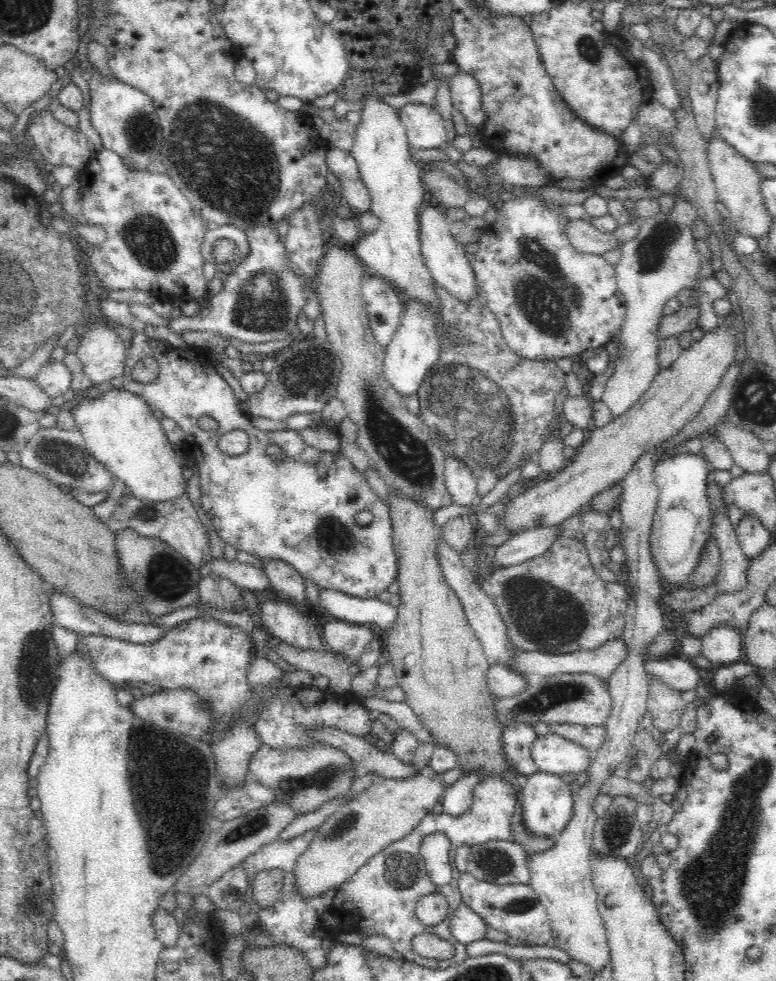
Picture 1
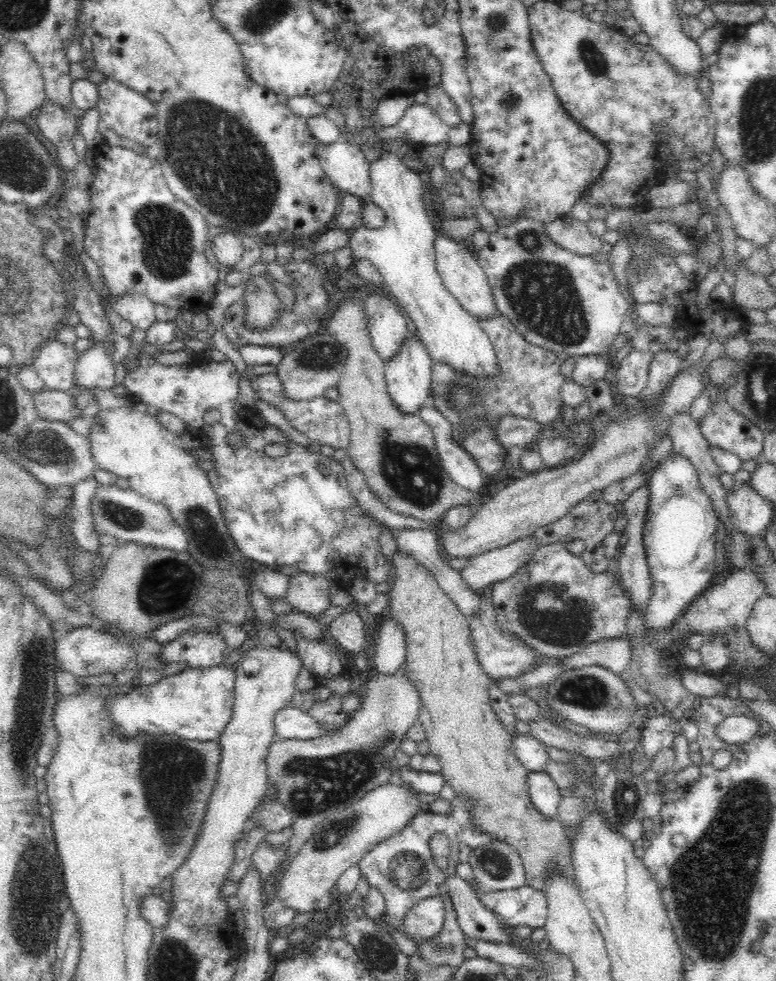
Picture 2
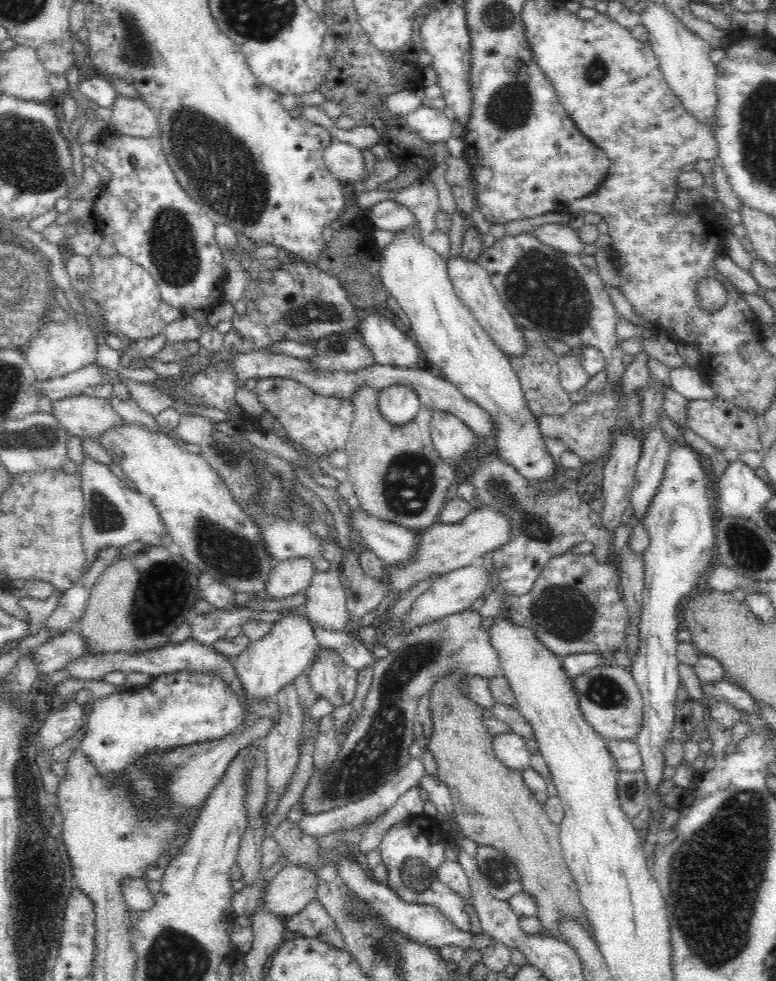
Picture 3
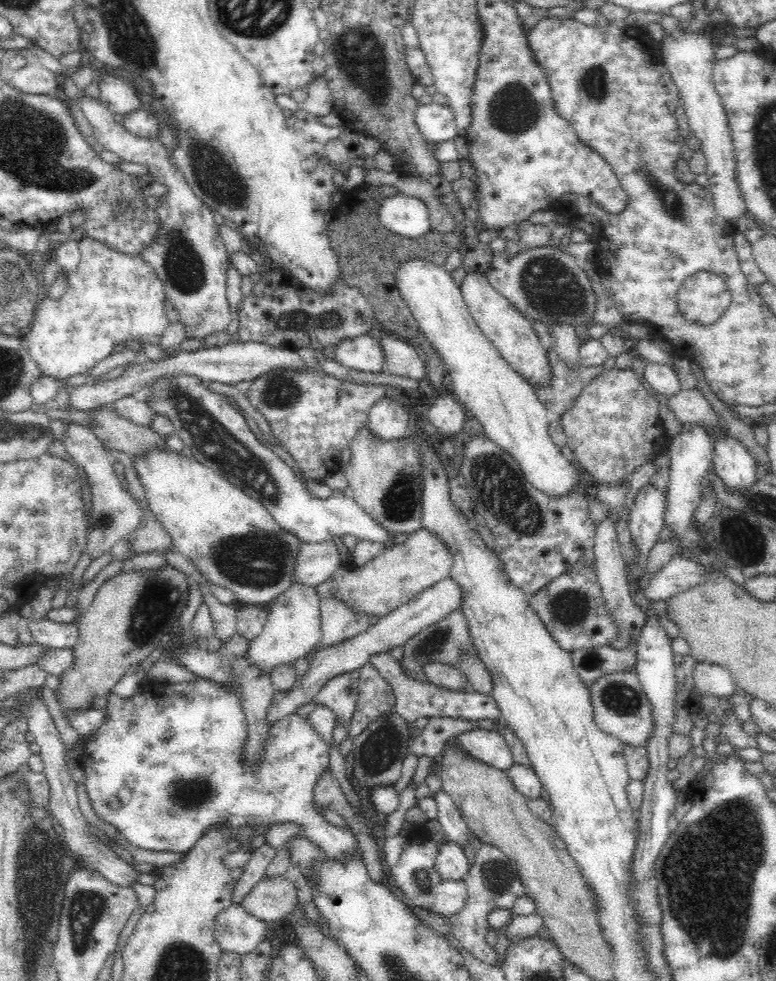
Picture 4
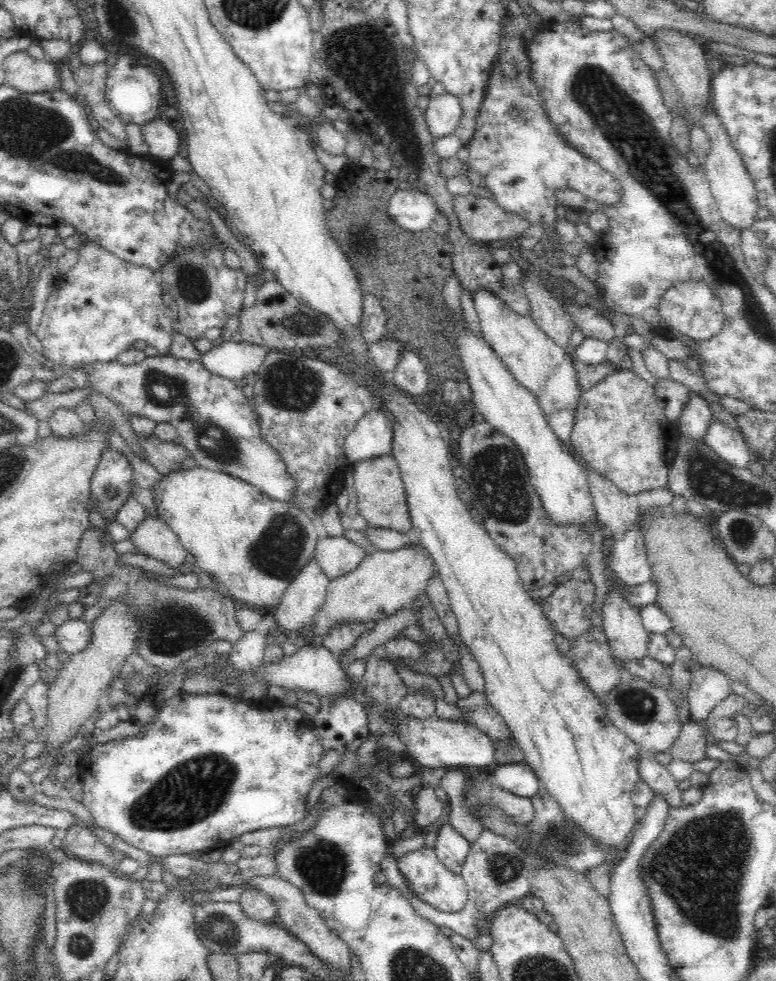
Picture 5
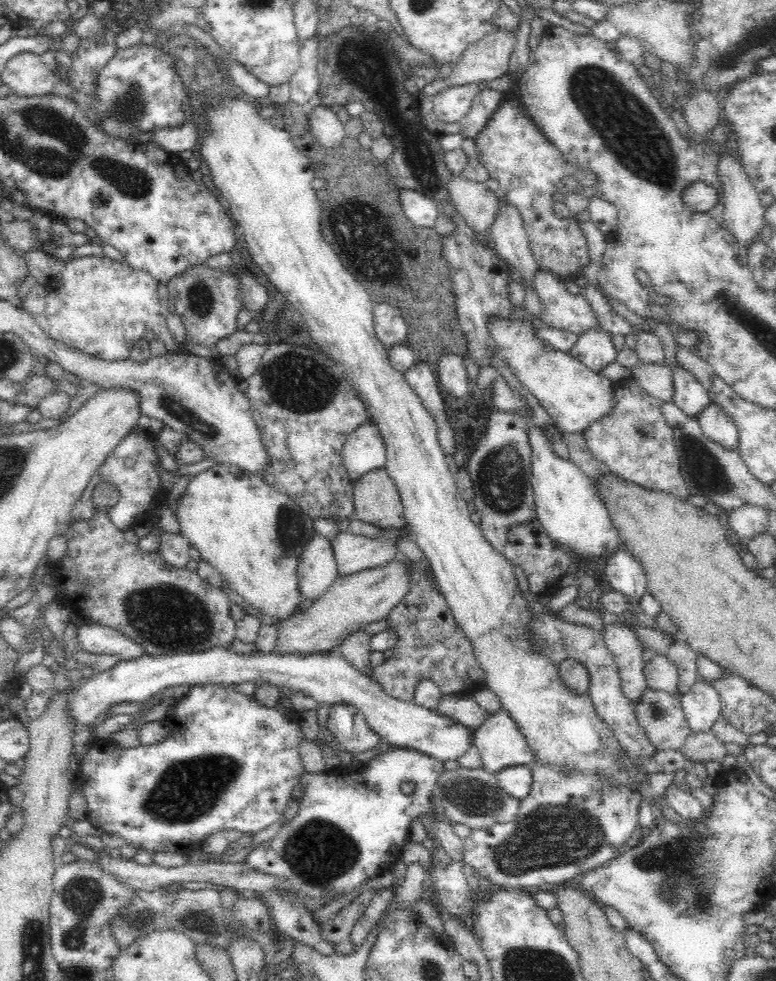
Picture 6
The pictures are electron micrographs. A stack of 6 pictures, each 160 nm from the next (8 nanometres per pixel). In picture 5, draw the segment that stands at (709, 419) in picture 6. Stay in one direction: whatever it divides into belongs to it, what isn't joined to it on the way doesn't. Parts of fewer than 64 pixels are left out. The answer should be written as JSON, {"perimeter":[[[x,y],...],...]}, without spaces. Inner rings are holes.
{"perimeter":[[[713,420],[709,424],[704,441],[728,465],[749,468],[750,452],[742,433],[734,431],[726,423]]]}

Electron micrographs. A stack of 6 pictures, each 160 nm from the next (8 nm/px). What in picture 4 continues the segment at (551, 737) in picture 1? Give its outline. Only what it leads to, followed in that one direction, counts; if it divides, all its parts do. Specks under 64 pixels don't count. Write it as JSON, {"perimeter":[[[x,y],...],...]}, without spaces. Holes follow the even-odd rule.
{"perimeter":[[[474,729],[452,738],[453,744],[461,746],[470,756],[486,763],[493,768],[507,771],[514,766],[514,756],[504,740],[504,735],[498,731]]]}

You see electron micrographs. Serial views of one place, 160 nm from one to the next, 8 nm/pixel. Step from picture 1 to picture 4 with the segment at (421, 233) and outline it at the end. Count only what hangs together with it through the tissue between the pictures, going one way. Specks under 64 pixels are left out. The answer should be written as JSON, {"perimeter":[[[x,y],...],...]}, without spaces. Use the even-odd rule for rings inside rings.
{"perimeter":[[[466,271],[464,280],[459,286],[463,299],[481,328],[483,335],[500,351],[504,360],[531,384],[548,384],[550,382],[550,363],[546,359],[546,350],[538,339],[534,325],[512,303],[498,293],[485,273]]]}

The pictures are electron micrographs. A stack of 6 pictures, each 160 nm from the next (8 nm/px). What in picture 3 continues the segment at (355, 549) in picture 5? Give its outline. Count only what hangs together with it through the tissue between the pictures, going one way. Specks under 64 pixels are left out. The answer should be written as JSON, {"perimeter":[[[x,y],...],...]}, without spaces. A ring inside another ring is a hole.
{"perimeter":[[[284,560],[277,562],[262,588],[261,596],[281,599],[300,593],[310,582],[314,574],[314,564],[311,560]]]}

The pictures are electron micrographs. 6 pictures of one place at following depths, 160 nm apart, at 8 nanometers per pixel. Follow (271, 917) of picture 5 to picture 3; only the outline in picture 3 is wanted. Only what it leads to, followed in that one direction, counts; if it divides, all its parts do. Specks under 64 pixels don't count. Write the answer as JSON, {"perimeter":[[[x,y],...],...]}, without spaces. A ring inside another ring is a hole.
{"perimeter":[[[288,864],[263,892],[263,906],[281,919],[289,918],[317,899],[319,873],[305,864]]]}

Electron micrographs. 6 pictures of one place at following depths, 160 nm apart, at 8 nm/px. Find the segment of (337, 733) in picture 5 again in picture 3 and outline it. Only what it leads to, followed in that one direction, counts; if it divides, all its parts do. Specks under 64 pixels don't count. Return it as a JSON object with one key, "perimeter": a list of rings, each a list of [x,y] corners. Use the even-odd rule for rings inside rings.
{"perimeter":[[[319,648],[307,669],[311,688],[334,706],[352,702],[357,689],[357,673],[346,666],[333,649]]]}

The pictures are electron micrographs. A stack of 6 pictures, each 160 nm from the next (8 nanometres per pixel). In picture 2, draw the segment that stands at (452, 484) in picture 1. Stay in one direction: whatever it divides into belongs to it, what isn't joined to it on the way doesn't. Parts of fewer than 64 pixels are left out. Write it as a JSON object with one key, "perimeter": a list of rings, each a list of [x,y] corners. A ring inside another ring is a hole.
{"perimeter":[[[422,404],[418,413],[432,427],[440,461],[450,479],[457,486],[476,494],[485,486],[483,475],[474,459],[450,435],[453,425],[434,407]]]}

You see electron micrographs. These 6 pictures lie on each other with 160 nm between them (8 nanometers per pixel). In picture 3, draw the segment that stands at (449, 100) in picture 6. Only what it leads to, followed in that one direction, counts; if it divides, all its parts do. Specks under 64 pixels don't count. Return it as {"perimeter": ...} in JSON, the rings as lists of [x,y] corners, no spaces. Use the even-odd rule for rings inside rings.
{"perimeter":[[[425,102],[420,108],[406,116],[410,130],[414,131],[421,140],[438,144],[451,138],[452,120],[443,111],[438,111]]]}

